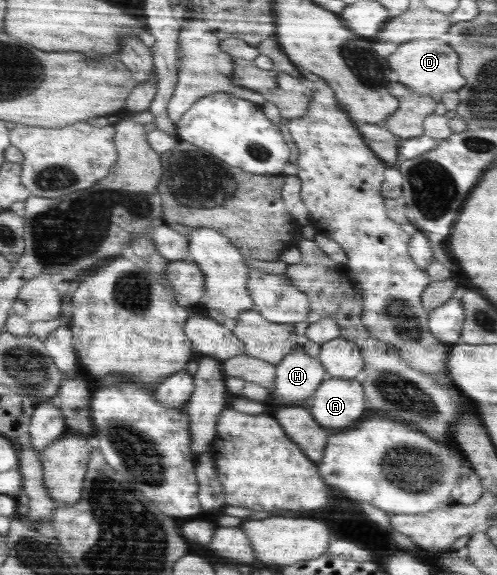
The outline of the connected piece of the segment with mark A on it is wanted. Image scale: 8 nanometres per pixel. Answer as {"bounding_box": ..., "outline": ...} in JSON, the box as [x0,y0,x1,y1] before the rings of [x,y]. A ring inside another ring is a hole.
{"bounding_box":[308,376,367,430],"outline":[[[327,376],[311,396],[308,407],[317,422],[335,430],[349,428],[367,414],[364,390],[356,378]]]}

